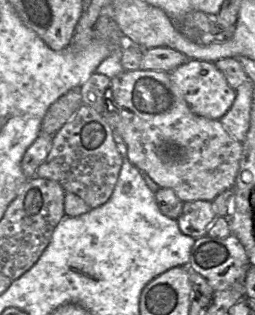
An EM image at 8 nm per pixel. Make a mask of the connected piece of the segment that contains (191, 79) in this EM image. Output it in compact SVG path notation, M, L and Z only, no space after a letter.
M187 59L183 64L172 70L169 75L190 109L197 115L219 120L226 114L235 100L236 90L229 85L214 62Z

